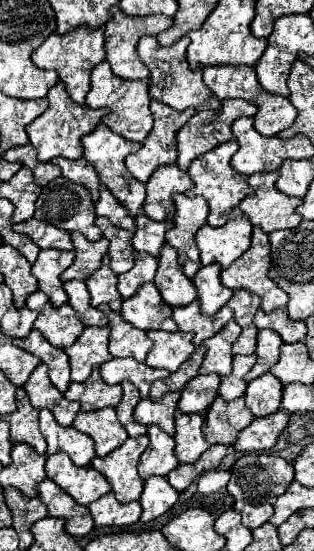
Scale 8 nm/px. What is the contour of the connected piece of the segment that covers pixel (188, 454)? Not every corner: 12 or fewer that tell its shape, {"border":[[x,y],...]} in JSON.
{"border":[[175,413],[175,455],[197,461],[211,445],[197,413]]}

